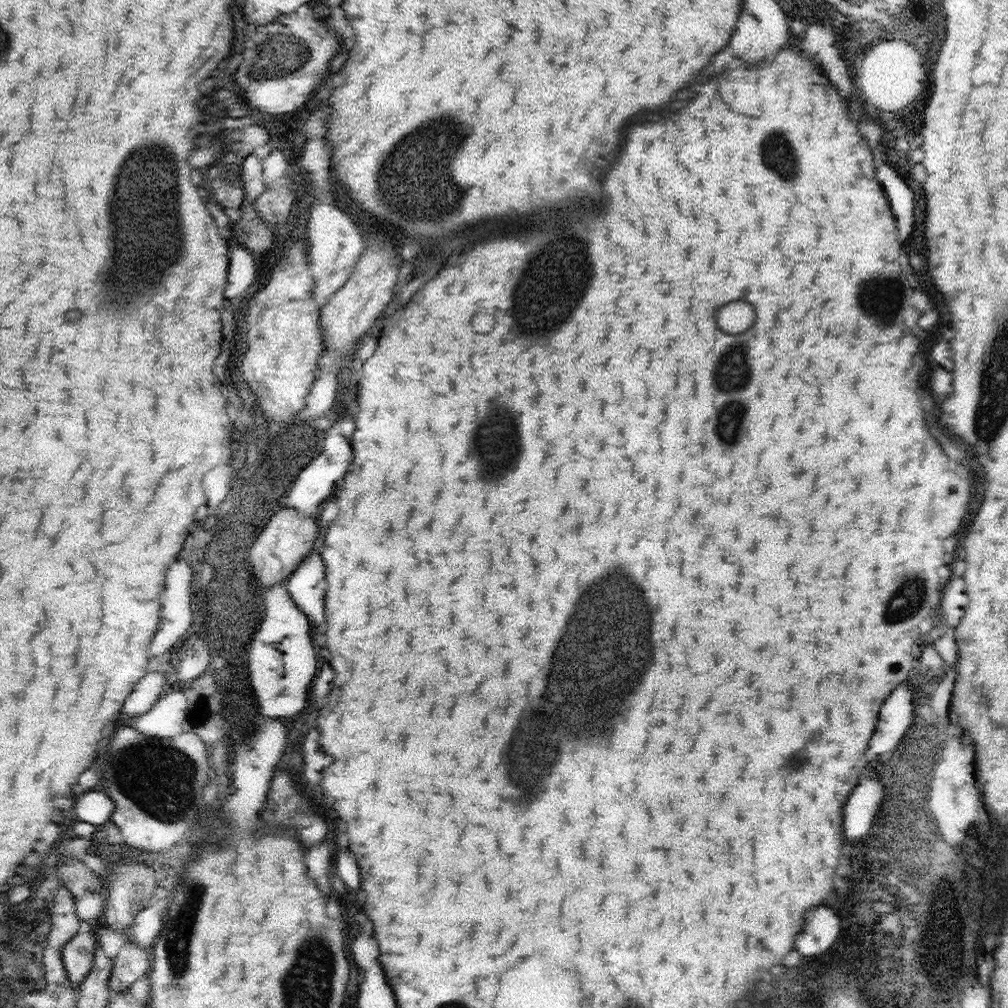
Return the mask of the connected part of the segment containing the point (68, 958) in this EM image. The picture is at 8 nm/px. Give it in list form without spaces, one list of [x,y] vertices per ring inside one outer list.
[[[95,926],[91,932],[79,934],[75,936],[67,946],[65,946],[65,966],[67,972],[73,980],[73,986],[77,990],[81,990],[83,982],[91,976],[91,970],[95,966],[95,958],[97,958],[97,932],[99,928]]]

